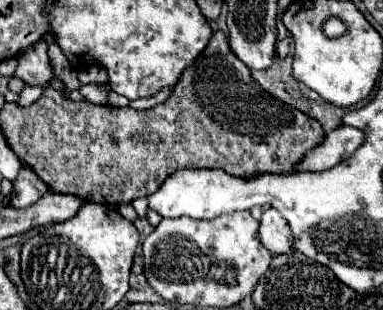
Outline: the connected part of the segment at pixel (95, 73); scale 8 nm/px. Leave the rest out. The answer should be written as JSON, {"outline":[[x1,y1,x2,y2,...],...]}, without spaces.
{"outline":[[95,64,95,66,89,66,87,70,79,72,79,80,81,80,81,84,107,84,107,72,99,64]]}

